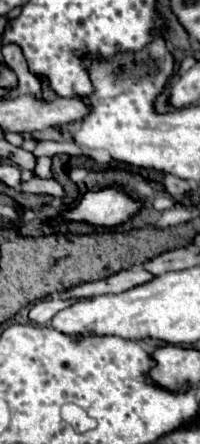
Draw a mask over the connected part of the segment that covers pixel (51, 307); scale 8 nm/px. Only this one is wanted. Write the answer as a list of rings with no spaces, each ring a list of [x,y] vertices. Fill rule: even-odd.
[[[50,297],[50,299],[44,299],[44,301],[38,301],[32,309],[30,309],[30,321],[32,323],[38,323],[38,325],[46,325],[58,311],[70,307],[72,303],[76,303],[80,299],[62,299],[62,297]]]

